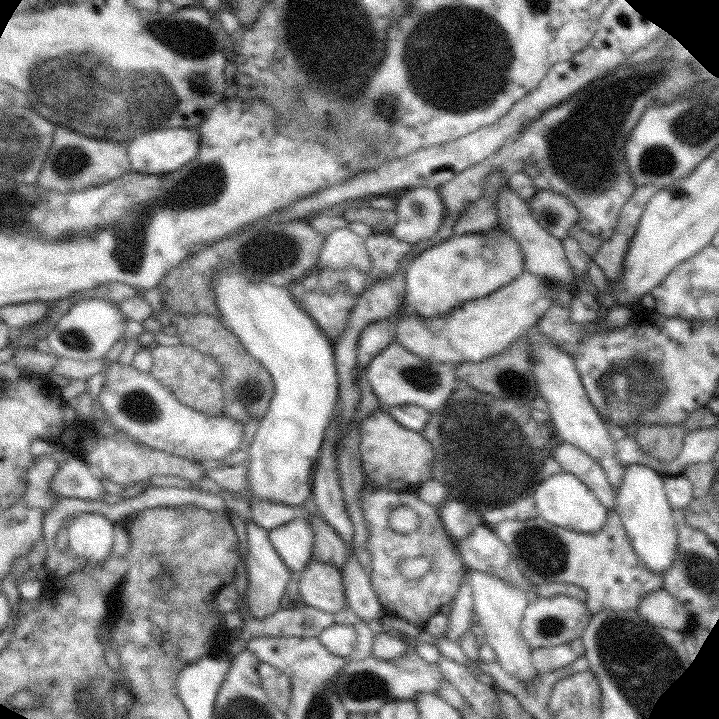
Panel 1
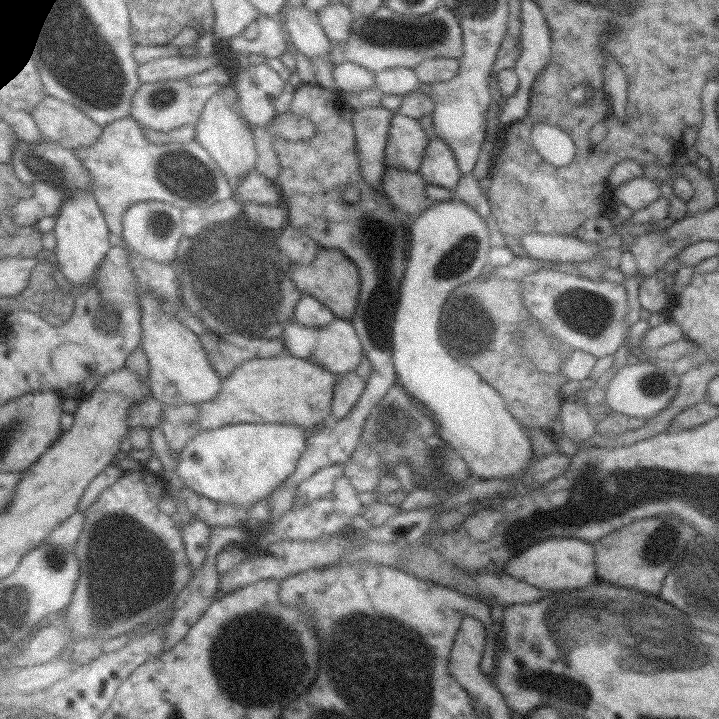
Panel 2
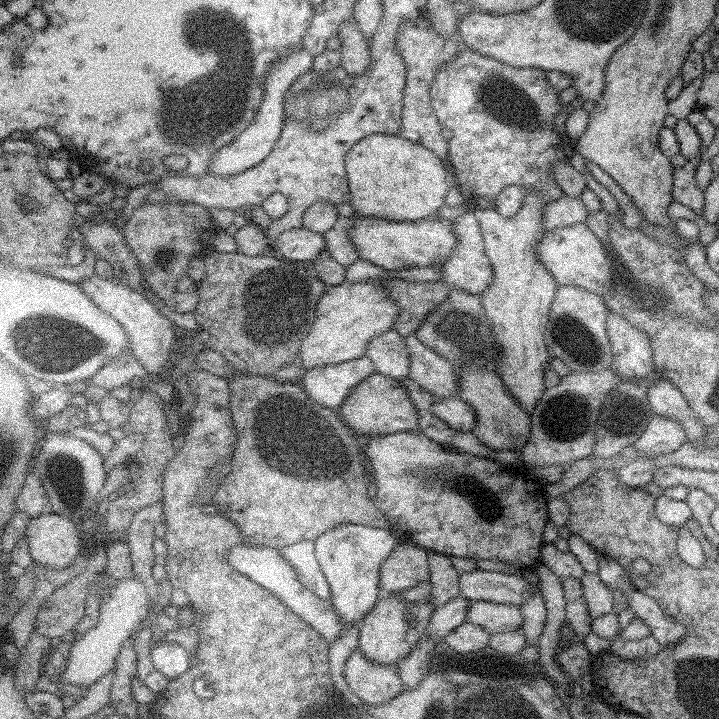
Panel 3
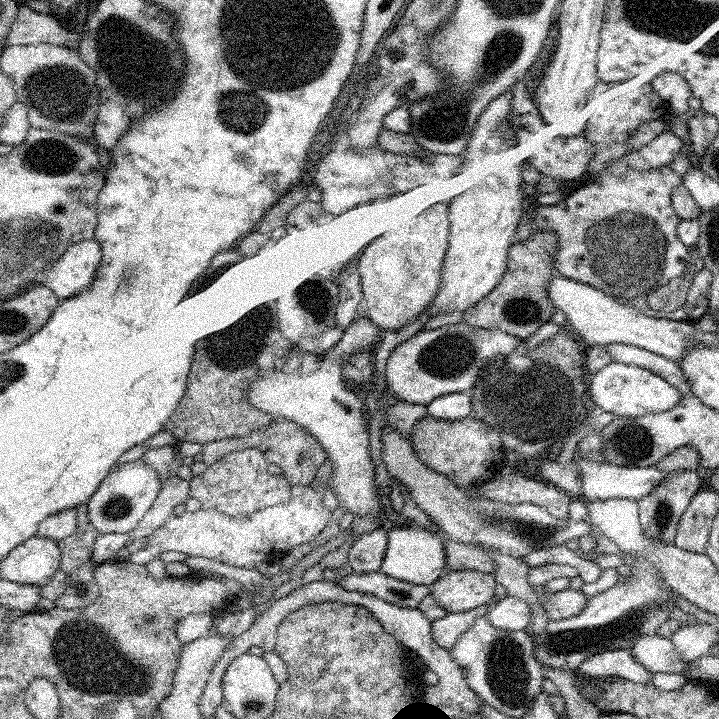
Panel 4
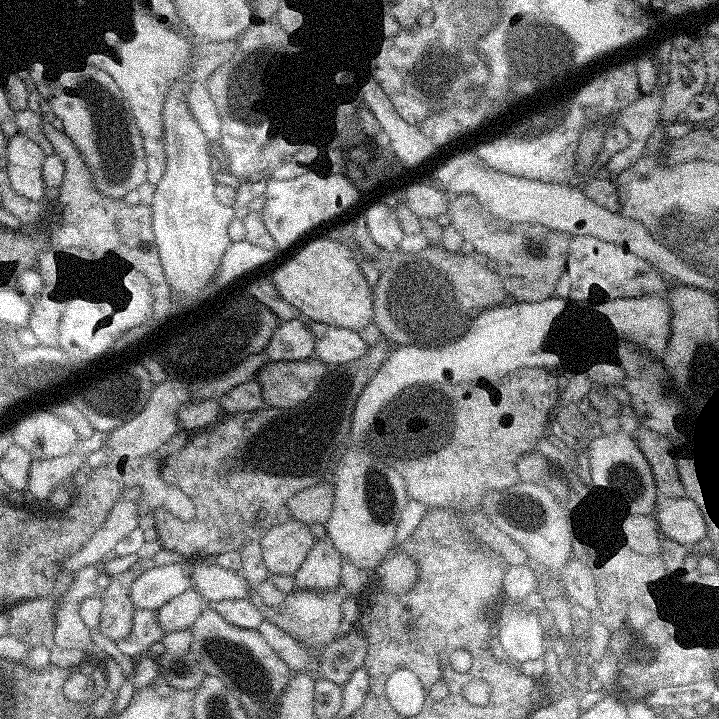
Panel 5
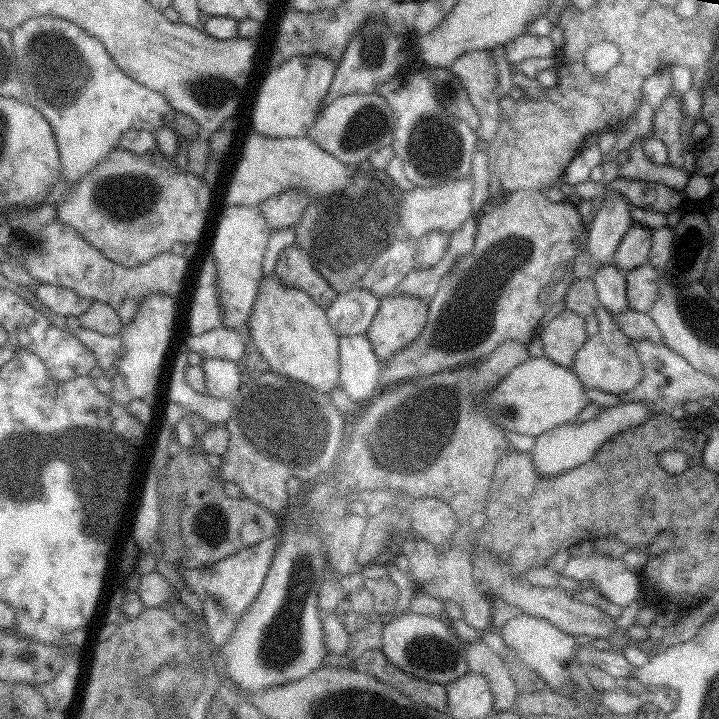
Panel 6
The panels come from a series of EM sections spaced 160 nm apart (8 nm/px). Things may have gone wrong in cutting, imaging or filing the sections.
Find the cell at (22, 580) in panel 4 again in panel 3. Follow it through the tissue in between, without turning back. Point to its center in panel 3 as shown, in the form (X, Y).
(55, 541)

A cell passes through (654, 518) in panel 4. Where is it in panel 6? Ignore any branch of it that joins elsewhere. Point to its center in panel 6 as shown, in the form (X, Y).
(478, 68)

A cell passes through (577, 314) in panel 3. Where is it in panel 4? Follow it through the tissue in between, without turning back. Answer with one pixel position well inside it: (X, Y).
(630, 391)

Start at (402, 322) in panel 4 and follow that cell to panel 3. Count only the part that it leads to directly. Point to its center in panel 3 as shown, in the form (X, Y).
(391, 178)

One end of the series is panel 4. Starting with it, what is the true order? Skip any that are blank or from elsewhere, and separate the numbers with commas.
4, 1, 2, 5, 6, 3

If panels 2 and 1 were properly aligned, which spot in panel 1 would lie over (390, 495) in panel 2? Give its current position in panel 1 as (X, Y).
(328, 224)

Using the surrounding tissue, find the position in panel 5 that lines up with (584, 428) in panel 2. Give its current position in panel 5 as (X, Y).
(577, 403)

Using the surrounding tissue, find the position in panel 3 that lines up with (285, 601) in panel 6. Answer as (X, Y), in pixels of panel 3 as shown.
(107, 343)

